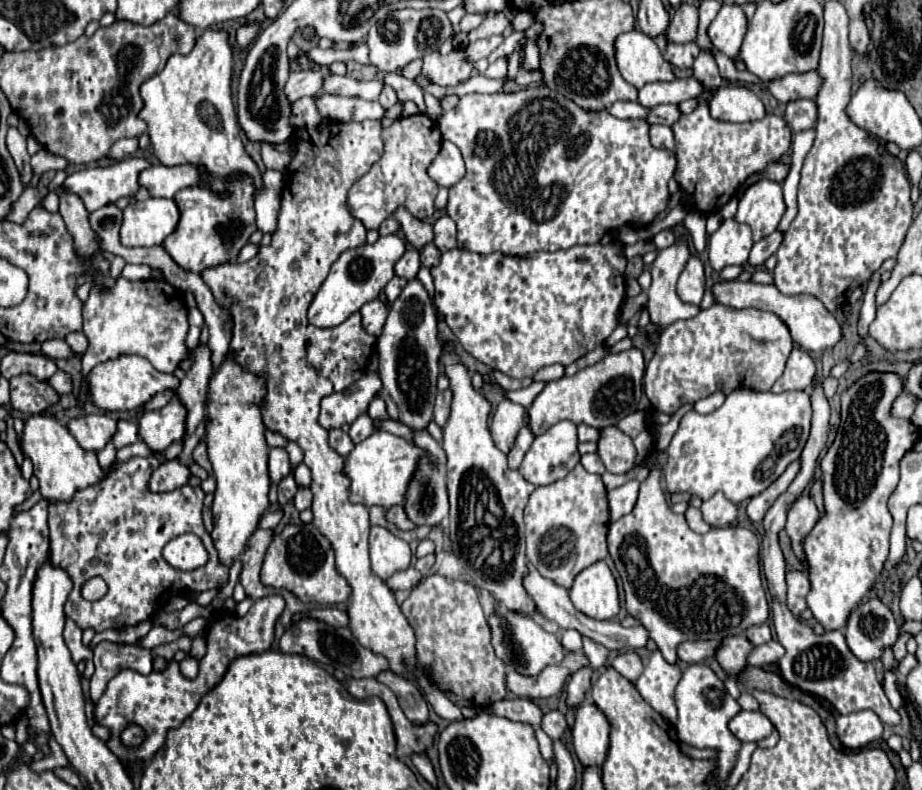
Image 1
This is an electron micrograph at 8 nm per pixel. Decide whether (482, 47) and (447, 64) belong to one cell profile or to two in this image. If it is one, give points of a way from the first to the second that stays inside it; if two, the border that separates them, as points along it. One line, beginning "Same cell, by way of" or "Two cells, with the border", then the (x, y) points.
Two cells, with the border (463, 48), (463, 50), (465, 50), (466, 57), (469, 58), (469, 62), (473, 64)

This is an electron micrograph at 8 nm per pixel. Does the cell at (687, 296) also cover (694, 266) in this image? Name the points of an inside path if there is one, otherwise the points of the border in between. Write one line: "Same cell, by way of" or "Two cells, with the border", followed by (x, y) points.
Same cell, by way of (687, 280)

